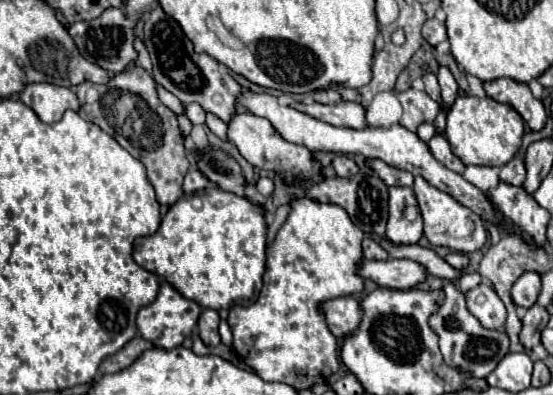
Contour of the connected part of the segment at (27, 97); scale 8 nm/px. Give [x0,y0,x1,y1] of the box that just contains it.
[19,83,77,123]

